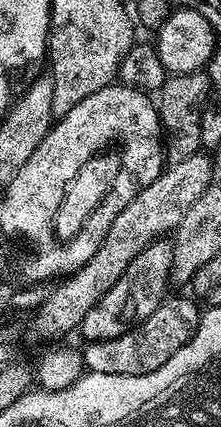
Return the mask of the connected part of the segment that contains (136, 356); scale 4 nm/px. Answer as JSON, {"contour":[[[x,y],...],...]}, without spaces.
{"contour":[[[168,296],[157,307],[157,311],[149,315],[149,319],[125,331],[125,335],[86,342],[81,349],[84,370],[101,375],[149,375],[149,371],[157,371],[157,367],[169,363],[169,359],[173,359],[173,355],[177,355],[177,351],[189,343],[199,326],[200,306],[195,306],[196,302],[187,297]]]}

